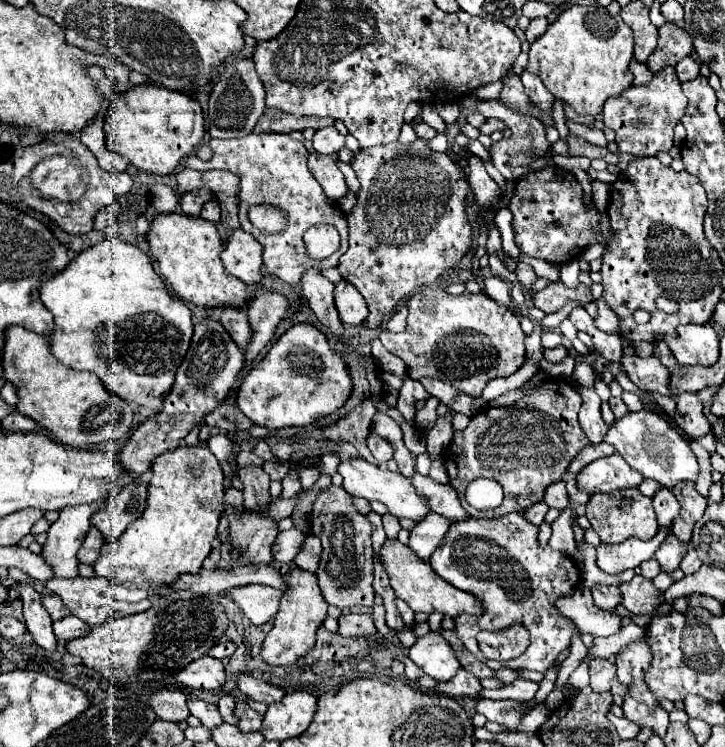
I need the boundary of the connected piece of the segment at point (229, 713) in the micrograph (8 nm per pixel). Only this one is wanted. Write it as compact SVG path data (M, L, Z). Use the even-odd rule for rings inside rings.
M221 696L219 702L217 702L217 708L223 716L223 720L231 722L231 724L237 724L237 718L233 716L233 710L235 710L235 700L231 696Z

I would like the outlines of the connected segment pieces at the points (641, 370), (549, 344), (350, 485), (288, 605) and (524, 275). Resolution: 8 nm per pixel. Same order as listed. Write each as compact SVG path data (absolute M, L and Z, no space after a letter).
M623 340L623 356L621 356L621 368L627 372L629 380L639 386L645 392L657 392L661 396L671 396L671 390L667 390L667 374L669 370L659 362L659 358L653 356L637 356L633 346Z
M542 330L541 332L541 343L546 348L555 348L562 343L562 335L558 332L552 332L550 330Z
M351 460L351 462L341 462L337 472L343 478L343 490L351 496L359 496L365 500L379 500L383 502L389 512L397 518L413 518L413 520L423 520L429 514L429 508L423 498L415 494L415 488L411 486L409 478L403 478L401 474L393 474L381 466L375 466L367 460Z
M293 568L287 576L287 584L289 588L283 596L283 606L279 608L273 628L263 640L261 648L261 658L269 666L289 666L295 660L303 658L307 652L311 652L315 646L315 632L327 616L327 602L323 602L315 574L305 574L299 568Z
M519 262L519 264L517 264L515 274L517 274L517 280L519 280L525 288L531 288L531 284L537 280L537 276L535 276L533 268L531 268L529 264L523 264L523 262Z

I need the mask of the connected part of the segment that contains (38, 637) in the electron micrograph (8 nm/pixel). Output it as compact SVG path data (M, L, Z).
M15 584L13 586L19 590L21 594L21 602L23 602L23 616L25 616L25 626L29 630L29 634L33 636L33 640L53 652L57 648L57 638L53 634L53 620L51 616L47 614L47 610L43 610L43 604L41 604L41 594L33 588L33 586L27 586L27 584Z

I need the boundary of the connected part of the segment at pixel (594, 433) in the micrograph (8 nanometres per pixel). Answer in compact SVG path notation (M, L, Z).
M575 384L575 386L583 394L583 406L579 410L581 430L589 438L589 444L599 444L599 442L603 442L603 438L607 434L607 424L603 422L601 410L599 410L601 398L597 396L597 392L593 388L585 388L585 386L579 386L579 384Z

